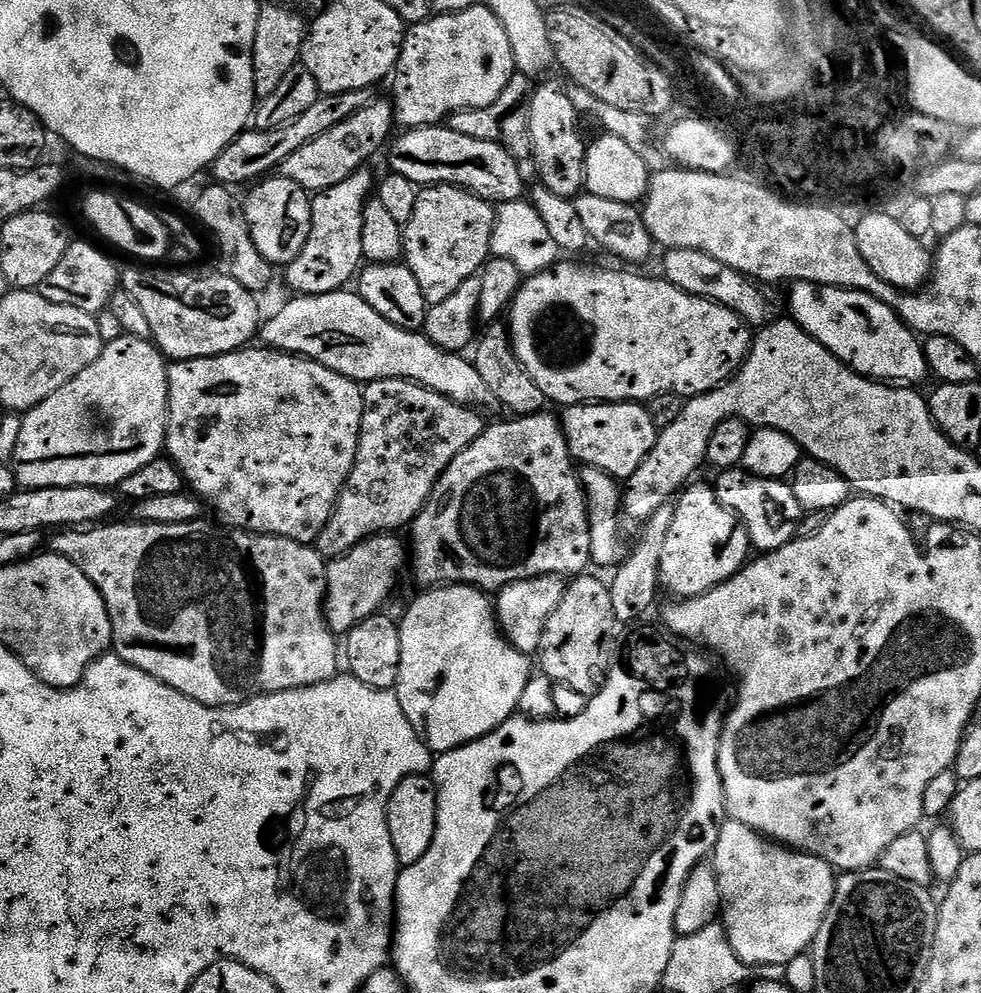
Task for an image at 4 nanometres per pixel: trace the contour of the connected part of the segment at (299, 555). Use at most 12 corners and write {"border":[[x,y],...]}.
{"border":[[60,530],[115,655],[208,708],[332,679],[325,557]]}

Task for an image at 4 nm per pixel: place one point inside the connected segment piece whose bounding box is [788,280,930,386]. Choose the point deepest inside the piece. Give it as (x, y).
(866, 334)

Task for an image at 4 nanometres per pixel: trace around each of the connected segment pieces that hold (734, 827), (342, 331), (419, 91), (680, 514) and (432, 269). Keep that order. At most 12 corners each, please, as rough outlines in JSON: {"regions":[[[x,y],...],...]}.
{"regions":[[[725,819],[722,923],[746,964],[808,952],[836,893],[822,858]],[[359,291],[296,294],[263,347],[361,385],[412,380],[497,407],[467,355],[386,322]],[[483,3],[413,24],[390,77],[401,129],[488,108],[516,72]],[[715,487],[679,493],[660,587],[674,598],[724,584],[753,551]],[[420,188],[403,263],[428,305],[489,260],[496,213],[465,188]]]}

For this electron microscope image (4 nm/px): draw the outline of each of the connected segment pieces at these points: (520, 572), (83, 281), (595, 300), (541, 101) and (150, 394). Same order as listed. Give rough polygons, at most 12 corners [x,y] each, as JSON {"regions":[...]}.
{"regions":[[[551,411],[489,423],[410,525],[420,586],[592,564]],[[73,239],[38,289],[94,317],[121,287],[100,248]],[[557,263],[510,309],[553,405],[701,396],[754,332],[668,280]],[[544,84],[528,118],[536,180],[585,191],[588,144],[567,91]],[[116,334],[23,413],[17,485],[112,490],[160,458],[168,365]]]}

